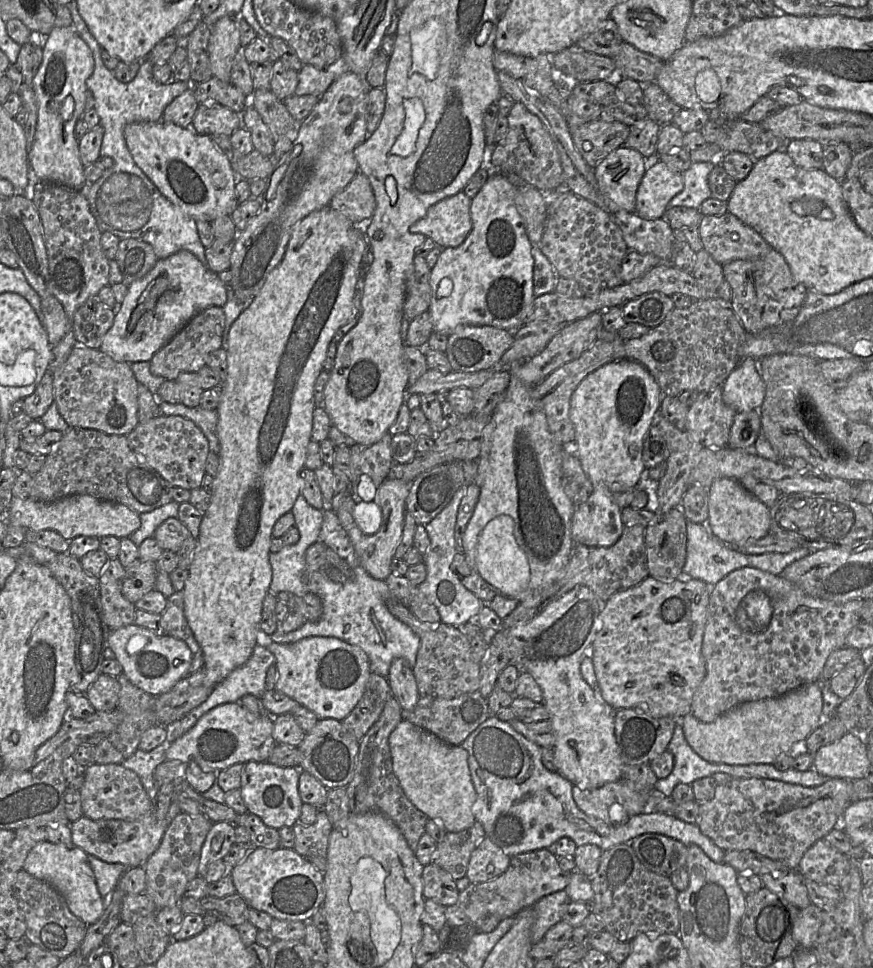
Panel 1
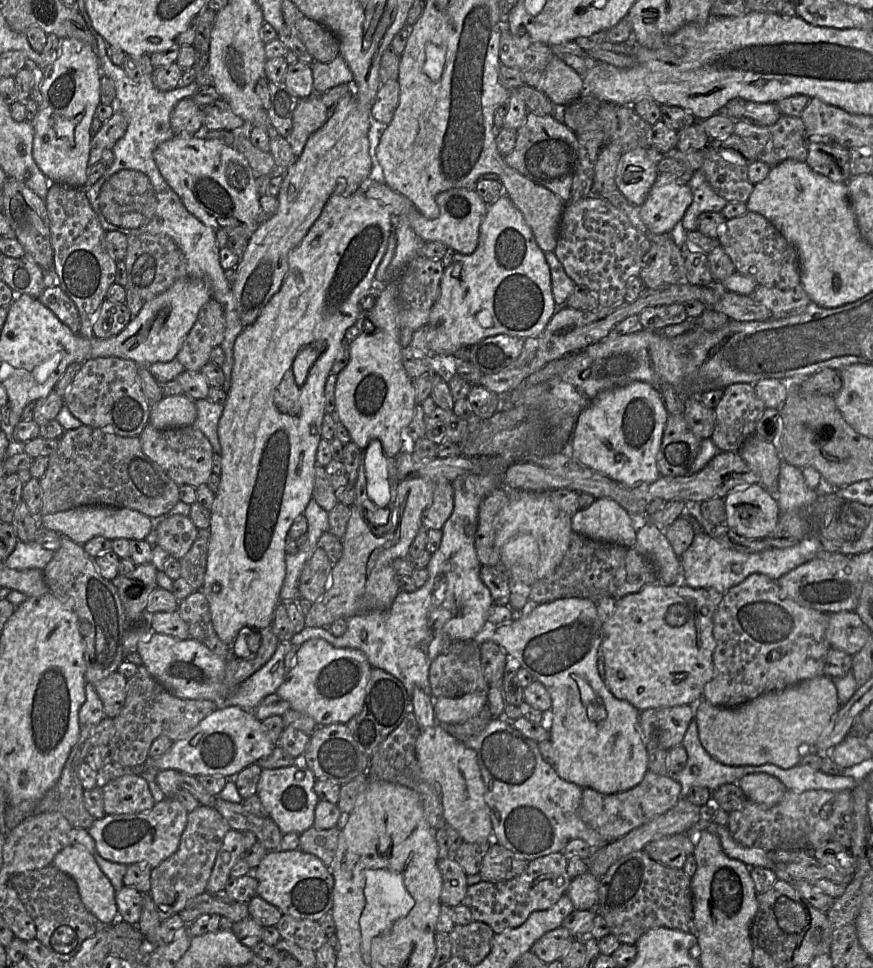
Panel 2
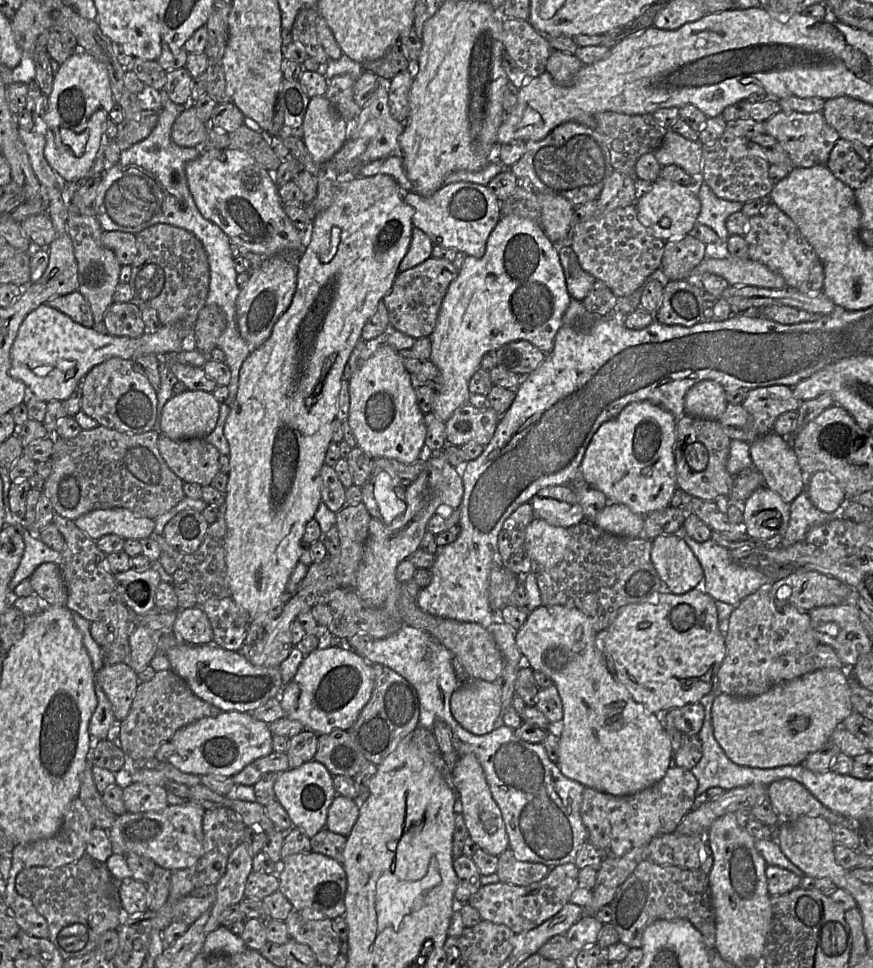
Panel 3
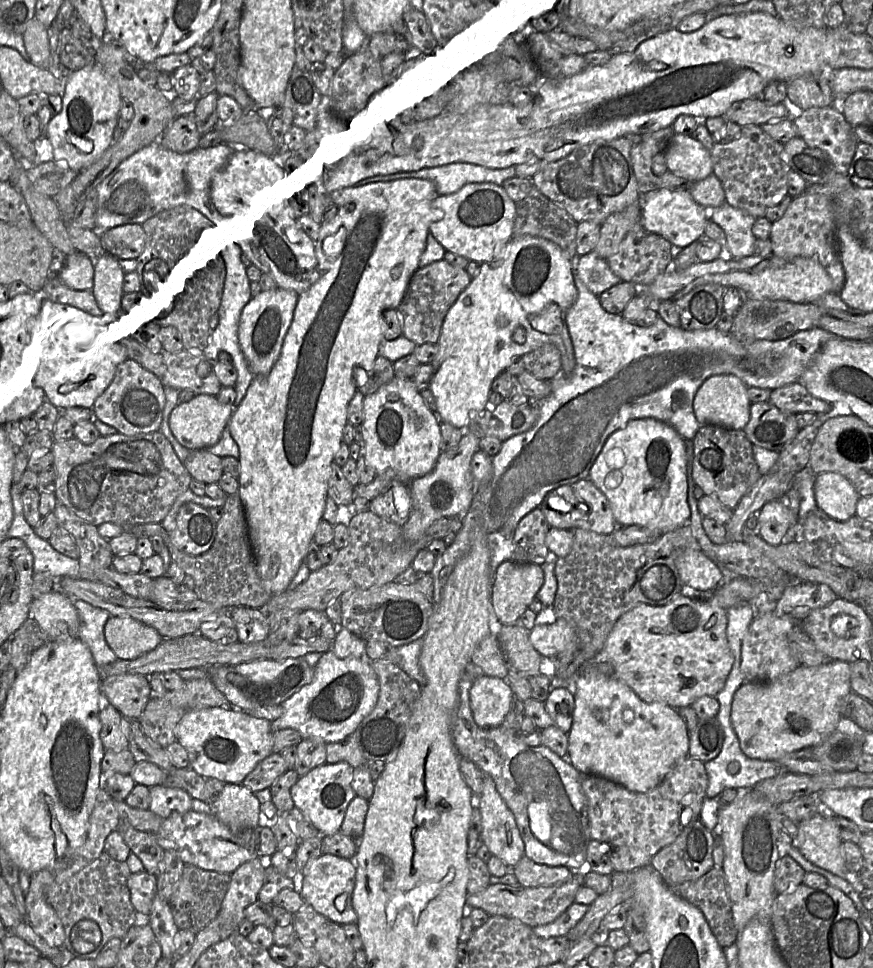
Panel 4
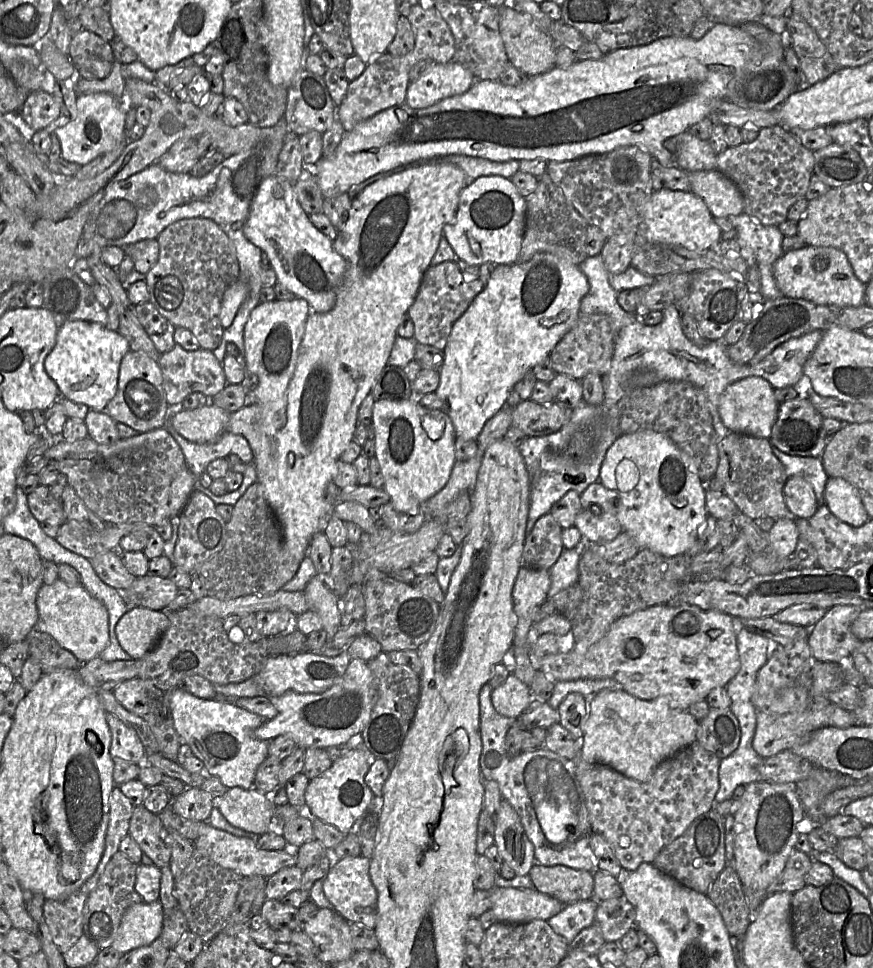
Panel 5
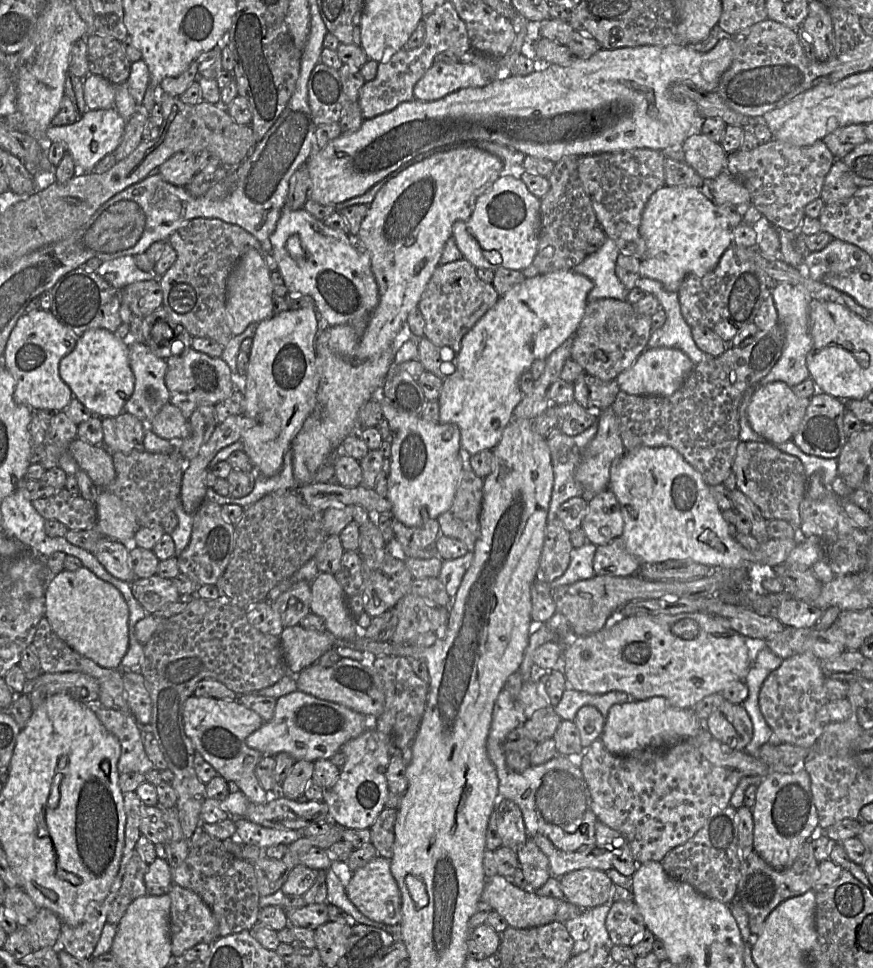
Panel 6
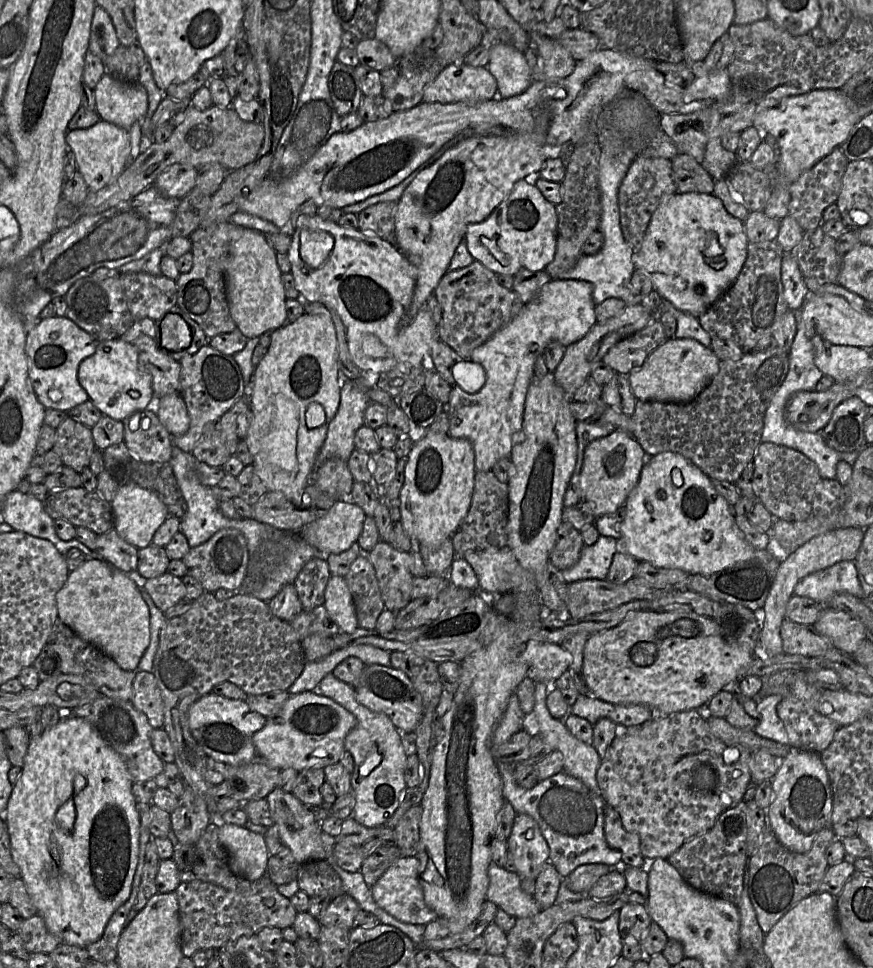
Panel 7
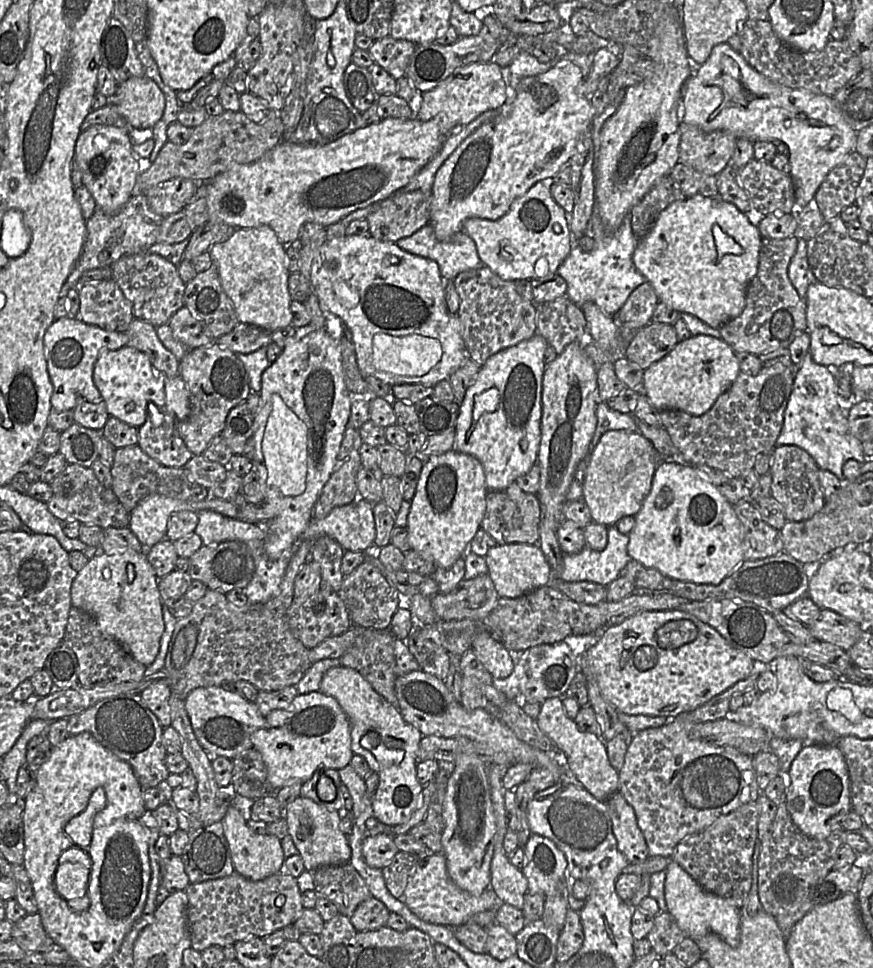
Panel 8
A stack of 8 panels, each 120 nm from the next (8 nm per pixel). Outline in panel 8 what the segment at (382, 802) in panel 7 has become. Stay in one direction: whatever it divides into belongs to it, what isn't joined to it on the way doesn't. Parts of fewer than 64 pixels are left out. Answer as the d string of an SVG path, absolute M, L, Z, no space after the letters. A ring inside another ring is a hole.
M342 665L328 669L322 677L320 692L334 697L351 723L351 749L362 756L379 777L379 785L372 798L373 818L387 825L406 823L423 805L423 785L417 779L419 744L423 737L407 723L399 709L386 701L356 670Z

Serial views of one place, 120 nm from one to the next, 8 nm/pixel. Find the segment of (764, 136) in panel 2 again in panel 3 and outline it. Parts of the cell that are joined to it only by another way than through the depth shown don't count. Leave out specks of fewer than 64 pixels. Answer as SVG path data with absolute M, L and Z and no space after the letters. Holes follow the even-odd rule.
M781 111L763 123L765 134L778 141L796 167L825 165L834 145L840 139L837 131L825 121L821 111L813 113Z

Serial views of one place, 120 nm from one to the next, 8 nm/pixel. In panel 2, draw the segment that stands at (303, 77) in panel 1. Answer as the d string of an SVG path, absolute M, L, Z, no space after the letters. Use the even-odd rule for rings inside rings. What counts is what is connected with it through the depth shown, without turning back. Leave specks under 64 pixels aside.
M341 54L331 62L314 62L310 66L316 94L322 94L339 85L354 83L352 71Z

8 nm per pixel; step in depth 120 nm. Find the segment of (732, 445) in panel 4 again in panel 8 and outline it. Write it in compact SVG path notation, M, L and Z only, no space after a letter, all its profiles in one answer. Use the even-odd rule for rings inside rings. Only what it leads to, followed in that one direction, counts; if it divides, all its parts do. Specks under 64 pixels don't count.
M795 445L776 446L771 452L769 473L772 476L771 495L783 507L788 521L810 519L826 505L819 481L819 470L814 459Z

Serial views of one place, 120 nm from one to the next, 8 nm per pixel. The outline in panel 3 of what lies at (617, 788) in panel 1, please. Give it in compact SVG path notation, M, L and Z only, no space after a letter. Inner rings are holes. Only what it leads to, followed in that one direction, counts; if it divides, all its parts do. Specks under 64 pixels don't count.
M672 765L660 781L632 795L614 796L585 787L581 817L588 830L588 842L604 857L621 857L634 848L648 845L657 836L672 834L698 802L697 786L691 770Z

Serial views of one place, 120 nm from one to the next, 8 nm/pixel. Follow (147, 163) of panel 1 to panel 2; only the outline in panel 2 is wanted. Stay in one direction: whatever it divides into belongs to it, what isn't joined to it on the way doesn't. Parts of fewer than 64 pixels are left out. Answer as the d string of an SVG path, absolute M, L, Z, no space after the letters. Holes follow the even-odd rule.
M180 134L161 143L154 151L154 160L168 185L177 193L187 210L203 224L215 230L241 227L250 238L260 223L260 194L257 175L243 154L218 140L206 139L201 134Z

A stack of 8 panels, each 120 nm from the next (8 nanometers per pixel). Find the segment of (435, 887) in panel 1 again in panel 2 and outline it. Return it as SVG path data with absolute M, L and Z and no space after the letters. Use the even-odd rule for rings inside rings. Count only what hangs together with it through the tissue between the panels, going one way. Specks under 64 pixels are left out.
M439 859L438 868L442 876L441 904L456 907L463 901L467 889L467 874L453 859Z

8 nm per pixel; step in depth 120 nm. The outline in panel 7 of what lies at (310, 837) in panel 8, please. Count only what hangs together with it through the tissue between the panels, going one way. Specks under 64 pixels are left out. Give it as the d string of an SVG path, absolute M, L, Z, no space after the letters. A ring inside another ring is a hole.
M277 787L266 796L266 800L279 838L291 850L295 862L299 865L312 860L326 860L332 863L335 838L322 832L320 828L322 819L330 816L325 814L325 807L309 807L291 792L284 792Z

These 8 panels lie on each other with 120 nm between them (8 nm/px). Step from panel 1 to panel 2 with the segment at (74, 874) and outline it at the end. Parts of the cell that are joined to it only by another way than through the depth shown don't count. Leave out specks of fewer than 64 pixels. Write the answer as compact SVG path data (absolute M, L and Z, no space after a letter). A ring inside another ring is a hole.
M67 846L52 865L75 880L83 904L101 922L112 925L118 920L116 891L90 852Z

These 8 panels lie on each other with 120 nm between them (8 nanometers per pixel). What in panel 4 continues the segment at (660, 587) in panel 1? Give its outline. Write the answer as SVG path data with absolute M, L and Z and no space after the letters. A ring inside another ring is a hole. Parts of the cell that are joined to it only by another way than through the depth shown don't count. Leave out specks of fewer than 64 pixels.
M682 593L663 606L641 604L622 614L613 625L600 656L613 665L614 677L633 690L641 700L679 709L690 706L702 696L715 696L724 687L733 666L726 634L727 613L705 596Z

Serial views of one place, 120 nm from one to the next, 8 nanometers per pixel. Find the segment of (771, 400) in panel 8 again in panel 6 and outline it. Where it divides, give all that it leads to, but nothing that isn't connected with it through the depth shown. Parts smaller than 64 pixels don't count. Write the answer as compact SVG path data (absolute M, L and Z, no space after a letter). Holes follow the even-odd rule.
M781 322L770 329L760 330L748 345L728 347L723 354L695 365L682 386L670 396L636 396L620 390L611 409L618 421L619 434L626 451L638 447L672 447L703 476L707 485L721 484L732 474L732 463L741 442L740 405L776 365L785 340L786 329Z

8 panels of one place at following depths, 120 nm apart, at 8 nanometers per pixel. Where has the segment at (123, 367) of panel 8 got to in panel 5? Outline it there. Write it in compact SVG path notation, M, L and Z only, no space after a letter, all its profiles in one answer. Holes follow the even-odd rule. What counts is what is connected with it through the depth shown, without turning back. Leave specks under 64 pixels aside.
M86 320L68 321L58 327L55 346L44 361L44 368L56 383L61 398L69 398L87 405L90 409L105 412L108 402L117 392L120 364L129 351L128 340L116 331Z

